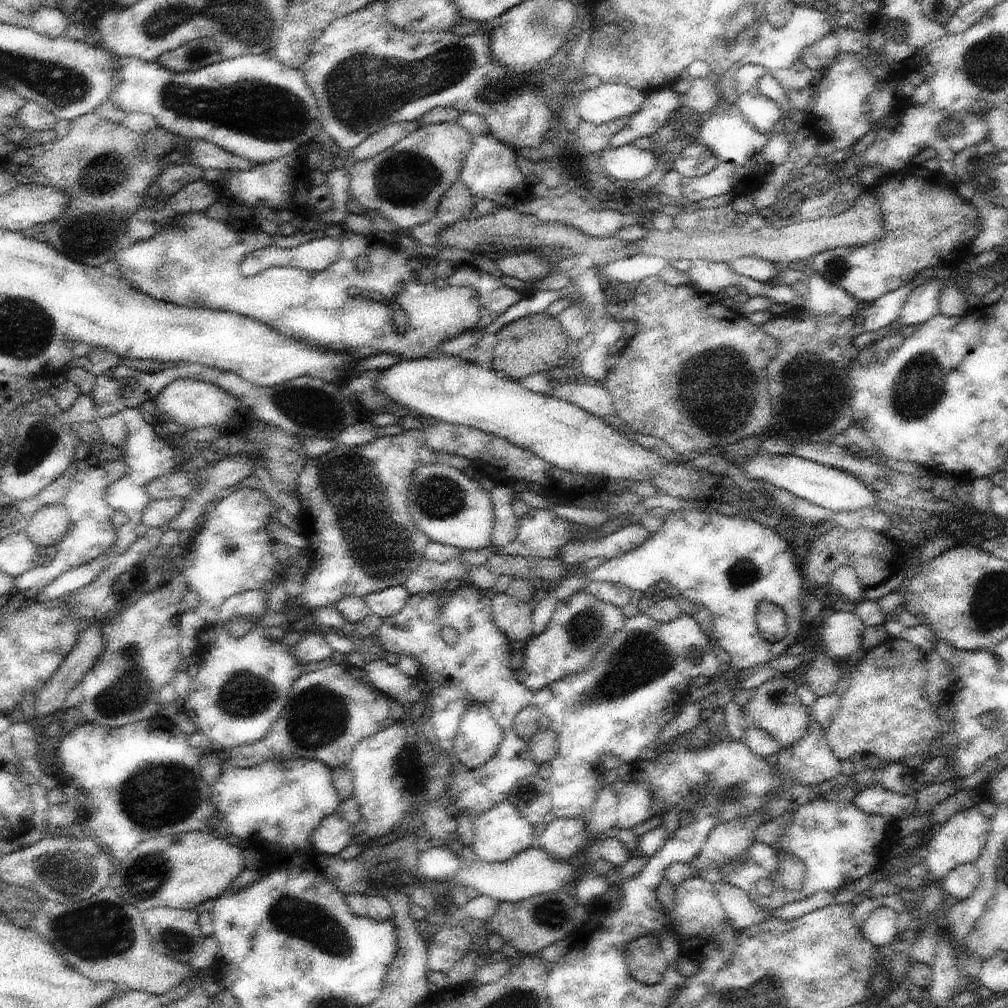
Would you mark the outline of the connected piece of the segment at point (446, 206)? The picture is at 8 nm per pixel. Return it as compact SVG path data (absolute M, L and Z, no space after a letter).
M456 180L442 196L439 204L438 216L443 224L450 227L452 224L458 223L458 220L469 219L472 214L475 214L476 198L472 196L468 188Z

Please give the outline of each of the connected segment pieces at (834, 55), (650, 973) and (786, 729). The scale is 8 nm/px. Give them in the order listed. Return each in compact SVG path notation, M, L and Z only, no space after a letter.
M830 32L822 40L818 40L818 44L810 44L810 46L802 48L800 59L807 68L826 74L841 54L839 42L836 32Z
M646 934L631 940L625 959L630 974L643 985L656 985L667 969L667 960L660 949L657 934Z
M779 670L772 680L762 683L757 688L749 703L743 708L747 726L756 725L767 730L779 742L780 750L800 742L810 728L812 714L798 698L798 687L787 672Z

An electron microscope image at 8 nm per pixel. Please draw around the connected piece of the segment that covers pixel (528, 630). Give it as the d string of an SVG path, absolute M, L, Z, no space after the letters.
M508 593L492 596L491 609L497 627L511 640L528 640L533 634L533 611L526 601Z

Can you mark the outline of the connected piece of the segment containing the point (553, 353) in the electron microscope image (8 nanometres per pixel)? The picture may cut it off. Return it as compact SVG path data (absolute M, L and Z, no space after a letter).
M546 312L529 315L500 328L492 358L492 368L506 372L509 378L515 381L522 380L536 372L542 372L542 370L549 373L562 363L569 343L566 330L555 317L549 316Z

